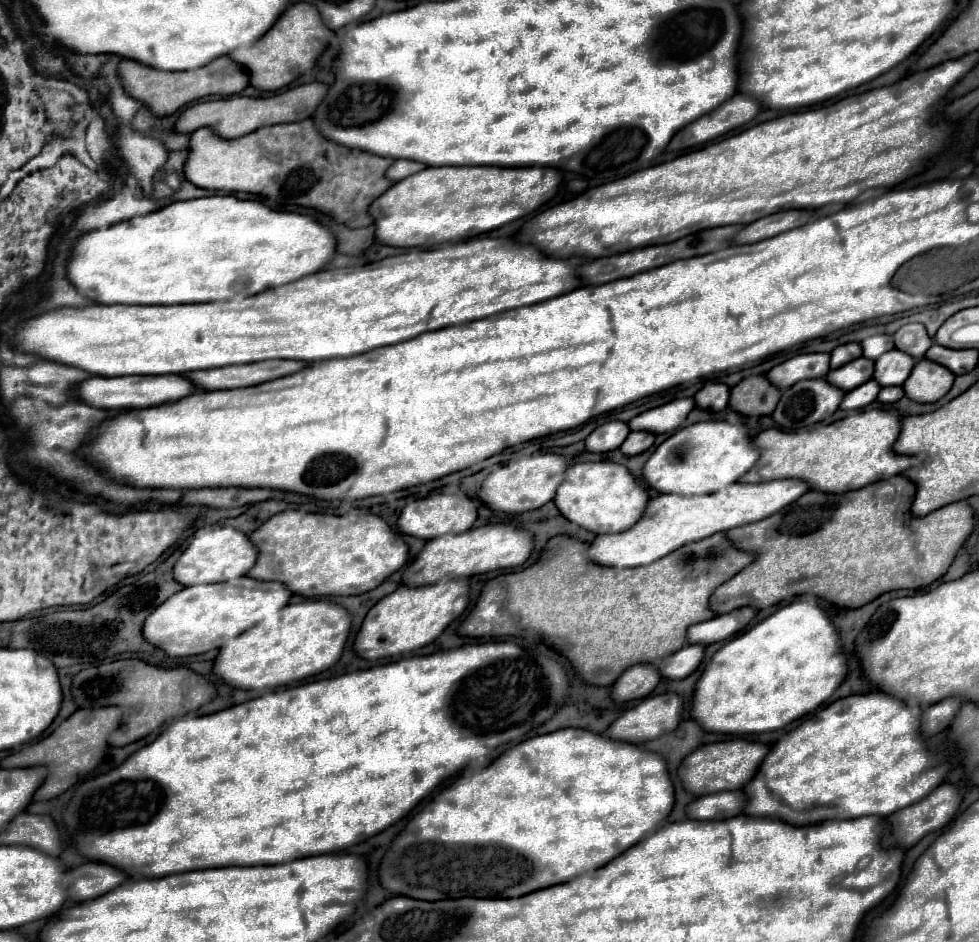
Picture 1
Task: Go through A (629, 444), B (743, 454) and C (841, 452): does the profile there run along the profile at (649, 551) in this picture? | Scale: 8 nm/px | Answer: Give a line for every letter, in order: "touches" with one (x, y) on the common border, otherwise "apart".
A: apart
B: touches (699, 494)
C: touches (776, 478)

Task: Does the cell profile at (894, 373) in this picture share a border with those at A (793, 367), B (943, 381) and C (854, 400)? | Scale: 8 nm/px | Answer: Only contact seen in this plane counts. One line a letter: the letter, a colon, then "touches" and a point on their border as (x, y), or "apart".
A: apart
B: touches (909, 374)
C: touches (876, 381)

